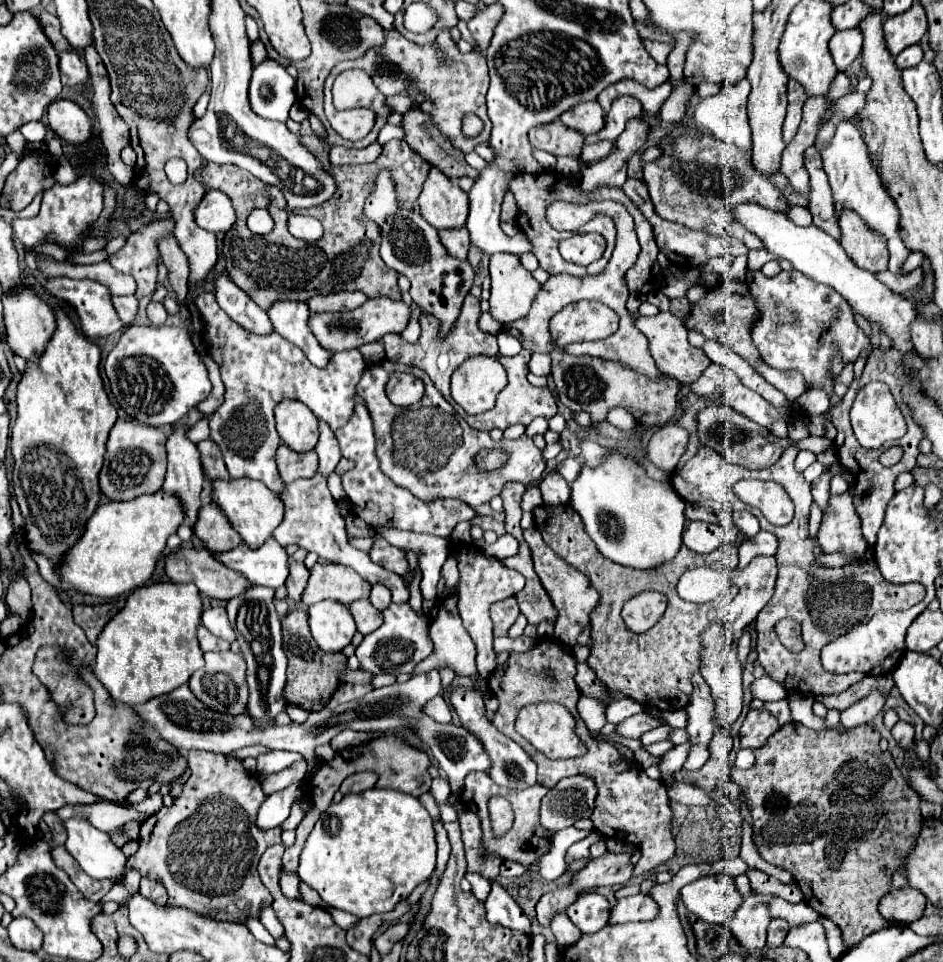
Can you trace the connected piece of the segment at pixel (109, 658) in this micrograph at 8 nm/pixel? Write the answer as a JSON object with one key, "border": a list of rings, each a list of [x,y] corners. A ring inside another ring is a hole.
{"border":[[[154,583],[150,587],[142,587],[134,591],[126,607],[112,617],[112,621],[100,633],[98,645],[98,659],[94,665],[94,673],[98,681],[108,689],[110,697],[124,705],[138,705],[146,703],[152,697],[168,695],[180,685],[188,683],[190,675],[204,665],[204,653],[196,639],[196,627],[202,615],[202,601],[196,585],[178,585],[178,583]]]}

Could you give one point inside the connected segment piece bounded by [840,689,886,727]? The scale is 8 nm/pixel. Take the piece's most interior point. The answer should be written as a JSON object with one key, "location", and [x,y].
{"location":[865,710]}

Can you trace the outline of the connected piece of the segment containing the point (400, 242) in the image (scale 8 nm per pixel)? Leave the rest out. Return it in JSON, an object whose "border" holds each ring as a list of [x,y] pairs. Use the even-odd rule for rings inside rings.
{"border":[[[380,169],[374,191],[366,199],[364,215],[380,227],[382,245],[380,245],[380,257],[382,261],[398,271],[400,275],[406,275],[412,283],[410,295],[412,301],[426,313],[438,319],[438,335],[444,339],[456,325],[460,317],[460,309],[464,303],[464,297],[468,295],[472,283],[474,283],[474,267],[468,259],[460,261],[452,255],[448,255],[446,247],[440,243],[438,229],[434,229],[428,221],[422,219],[418,209],[406,209],[398,203],[396,195],[396,183],[388,169]]]}

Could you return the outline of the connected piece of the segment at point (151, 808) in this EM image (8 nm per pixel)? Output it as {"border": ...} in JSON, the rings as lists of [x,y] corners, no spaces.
{"border":[[[159,792],[155,793],[153,796],[148,796],[144,801],[137,804],[131,804],[123,801],[120,801],[119,803],[145,813],[148,817],[157,813],[164,806],[159,805]]]}

